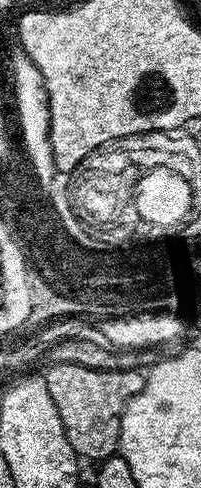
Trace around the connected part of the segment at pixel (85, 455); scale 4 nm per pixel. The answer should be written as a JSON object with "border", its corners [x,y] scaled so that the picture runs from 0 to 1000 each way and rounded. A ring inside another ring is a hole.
{"border":[[[259,746],[229,756],[224,777],[244,816],[303,848],[323,898],[363,914],[378,934],[418,945],[507,947],[592,926],[592,883],[627,828],[726,787],[726,768],[697,756],[443,758],[443,750]]]}

